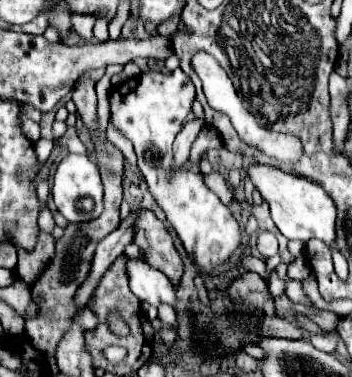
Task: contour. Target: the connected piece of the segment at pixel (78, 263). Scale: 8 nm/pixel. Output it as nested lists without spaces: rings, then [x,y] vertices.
[[[110,64],[106,67],[104,76],[96,83],[95,90],[98,99],[97,116],[100,135],[94,138],[95,149],[97,152],[97,163],[100,172],[102,172],[102,184],[104,184],[104,212],[100,218],[92,220],[92,222],[82,222],[82,224],[68,224],[68,228],[64,230],[64,236],[60,240],[56,240],[56,256],[50,262],[50,266],[40,274],[40,278],[32,284],[32,298],[36,300],[36,304],[42,310],[42,316],[34,318],[34,320],[26,320],[26,334],[32,340],[32,344],[40,350],[44,350],[44,354],[54,356],[56,346],[60,342],[60,338],[64,336],[64,330],[68,330],[68,326],[72,324],[72,316],[76,314],[76,290],[84,284],[84,280],[88,278],[90,266],[92,266],[92,256],[94,250],[98,246],[98,242],[102,238],[106,238],[112,230],[116,230],[116,226],[120,224],[120,198],[122,198],[122,170],[124,170],[124,158],[122,153],[106,138],[106,128],[110,118],[110,106],[108,96],[112,89],[110,78],[112,75],[120,74],[124,66],[118,64]]]

